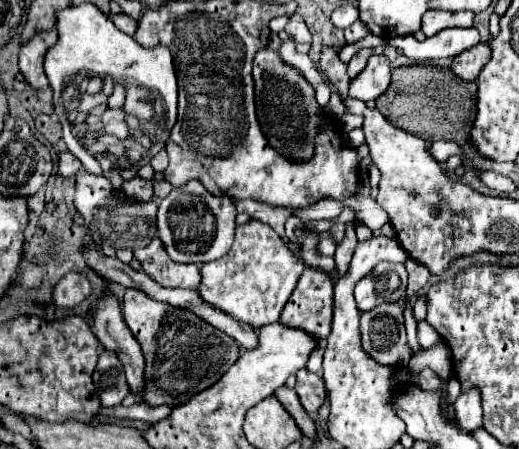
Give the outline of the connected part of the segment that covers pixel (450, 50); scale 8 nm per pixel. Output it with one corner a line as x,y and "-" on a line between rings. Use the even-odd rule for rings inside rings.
450,28
426,38
424,42
418,42
414,36
396,36
388,44
402,50
402,54
414,62
426,62
436,58
454,58
478,42
480,34
476,28

